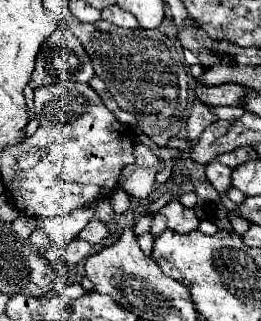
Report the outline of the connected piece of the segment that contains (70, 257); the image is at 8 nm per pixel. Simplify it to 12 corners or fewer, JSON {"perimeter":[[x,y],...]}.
{"perimeter":[[72,240],[66,248],[64,262],[74,266],[90,254],[90,244]]}

